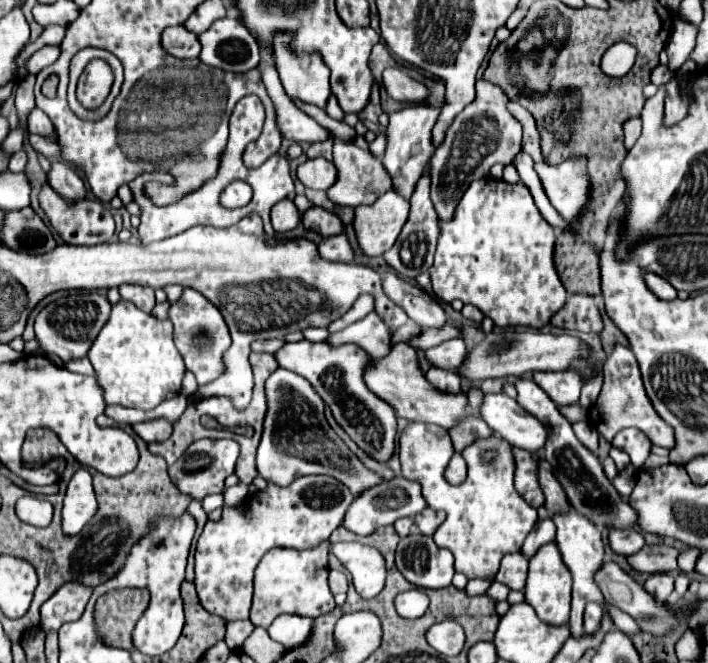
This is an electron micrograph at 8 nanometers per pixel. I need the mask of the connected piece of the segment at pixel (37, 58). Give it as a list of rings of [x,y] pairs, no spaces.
[[[47,46],[31,54],[31,58],[25,62],[27,74],[39,74],[43,68],[51,66],[59,58],[59,48],[57,46]]]

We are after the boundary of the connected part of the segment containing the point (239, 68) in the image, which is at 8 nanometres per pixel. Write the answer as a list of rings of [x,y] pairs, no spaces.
[[[227,16],[223,20],[217,20],[213,24],[213,28],[199,34],[199,40],[201,40],[201,46],[203,46],[199,60],[209,64],[209,66],[229,70],[229,72],[247,72],[251,68],[257,68],[257,64],[259,64],[257,40],[253,38],[253,34],[247,28],[243,28],[235,20],[235,16]]]

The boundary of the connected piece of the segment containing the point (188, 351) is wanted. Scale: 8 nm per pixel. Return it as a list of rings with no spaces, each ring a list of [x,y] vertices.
[[[185,288],[181,300],[171,304],[169,320],[175,326],[175,330],[173,330],[175,346],[181,352],[187,370],[195,374],[197,384],[205,386],[205,384],[217,380],[217,376],[221,376],[221,372],[225,372],[223,354],[227,352],[227,348],[231,344],[229,328],[221,316],[221,312],[205,296],[201,296],[197,290]]]

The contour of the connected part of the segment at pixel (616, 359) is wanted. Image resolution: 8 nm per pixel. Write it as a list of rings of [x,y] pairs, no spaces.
[[[615,344],[613,346],[613,352],[605,360],[603,372],[605,372],[603,390],[601,390],[597,402],[589,410],[589,418],[595,424],[597,432],[607,442],[611,442],[619,430],[629,428],[629,426],[635,426],[635,428],[639,428],[641,432],[647,434],[647,438],[651,440],[651,444],[663,446],[663,448],[673,448],[673,444],[675,444],[673,430],[661,420],[661,416],[657,416],[653,404],[649,402],[649,398],[645,394],[645,388],[643,388],[643,382],[641,382],[639,366],[637,366],[637,360],[635,360],[631,348],[621,346],[621,344]]]

